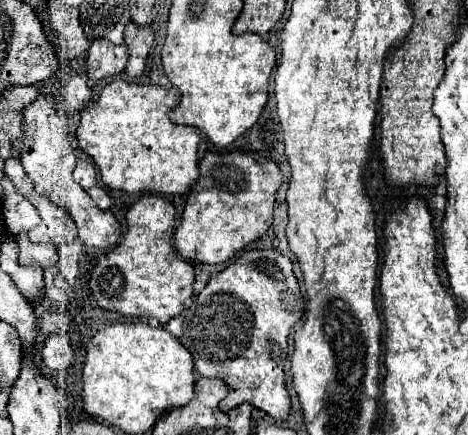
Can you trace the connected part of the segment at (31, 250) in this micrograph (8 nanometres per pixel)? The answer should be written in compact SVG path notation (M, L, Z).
M18 234L16 242L20 246L20 254L18 254L20 264L42 266L46 270L46 268L52 268L58 262L58 252L50 244L32 244L26 238L26 234Z

